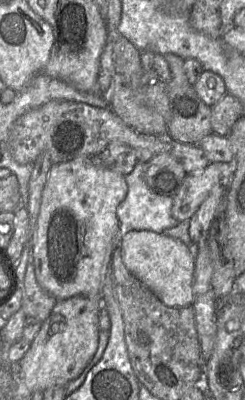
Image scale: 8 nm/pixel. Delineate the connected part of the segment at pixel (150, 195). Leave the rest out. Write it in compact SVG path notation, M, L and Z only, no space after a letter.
M138 161L134 169L125 176L127 195L116 210L121 234L124 231L141 230L163 233L179 223L171 214L173 197L156 194L145 182L144 163Z

